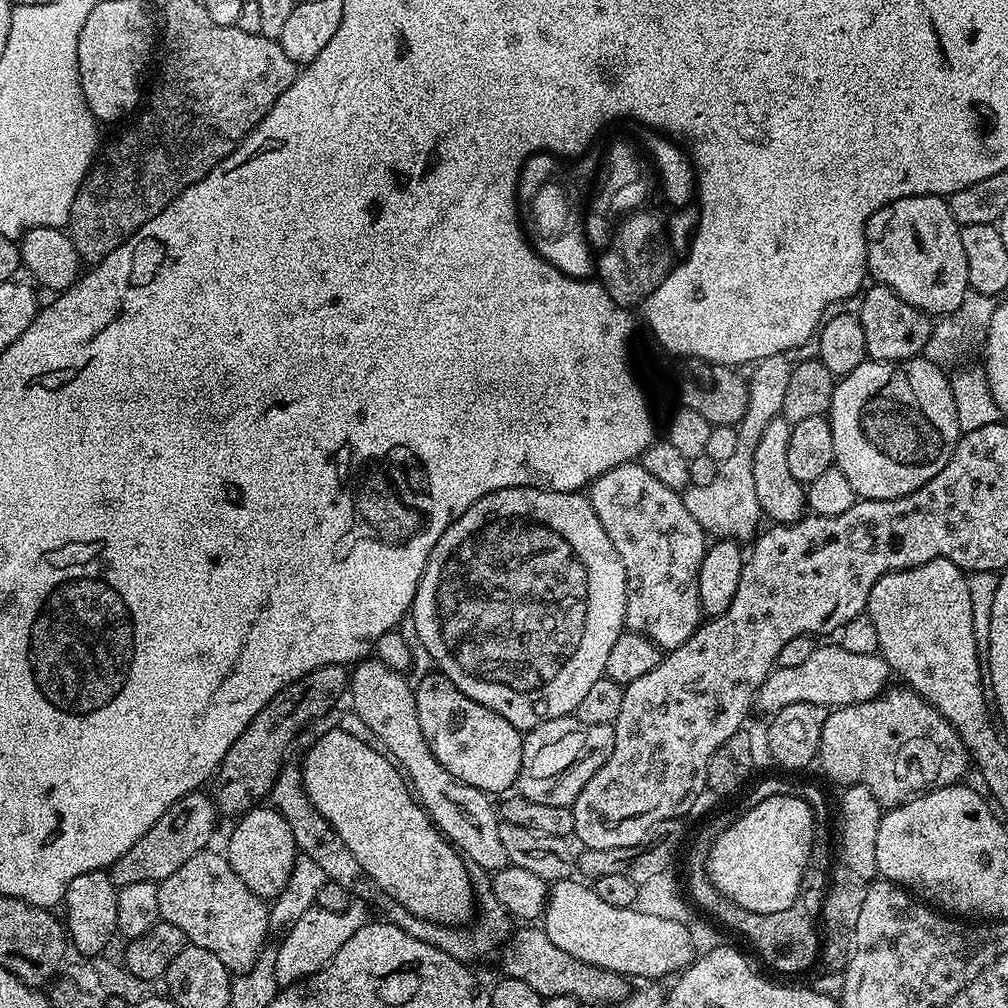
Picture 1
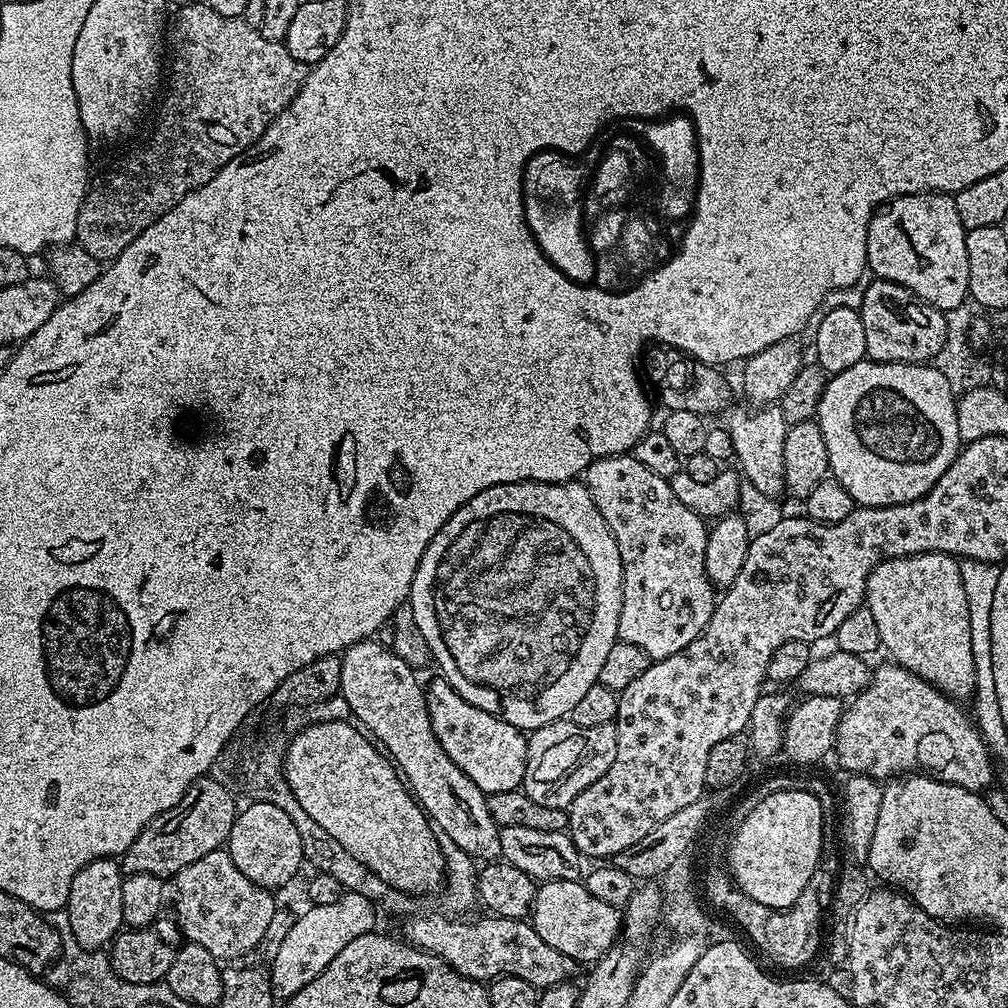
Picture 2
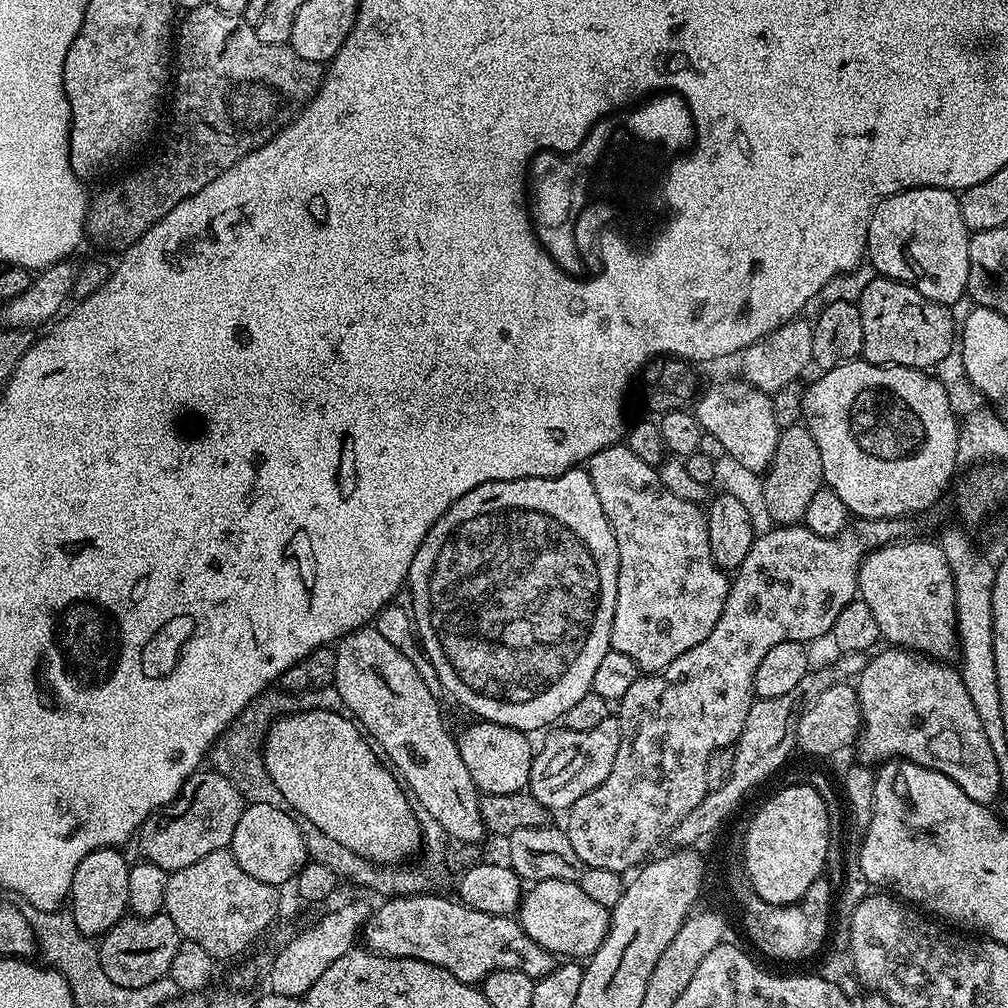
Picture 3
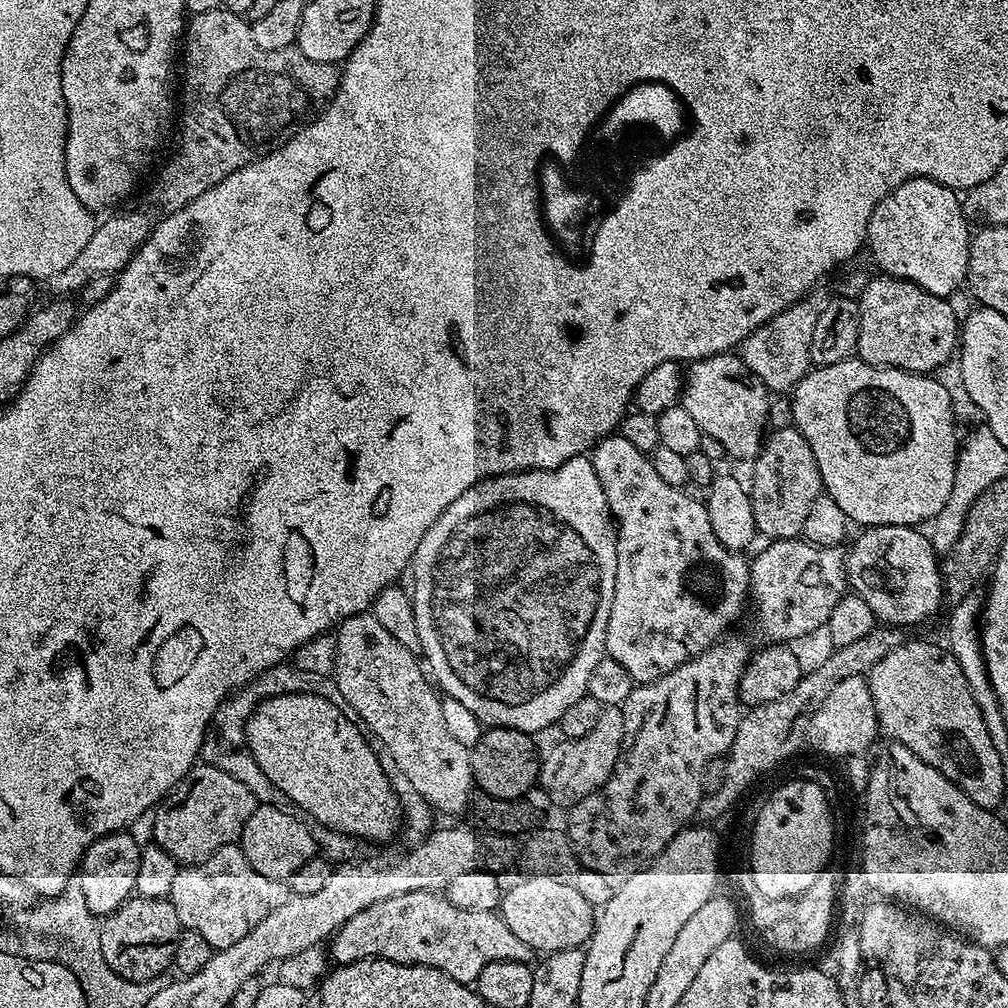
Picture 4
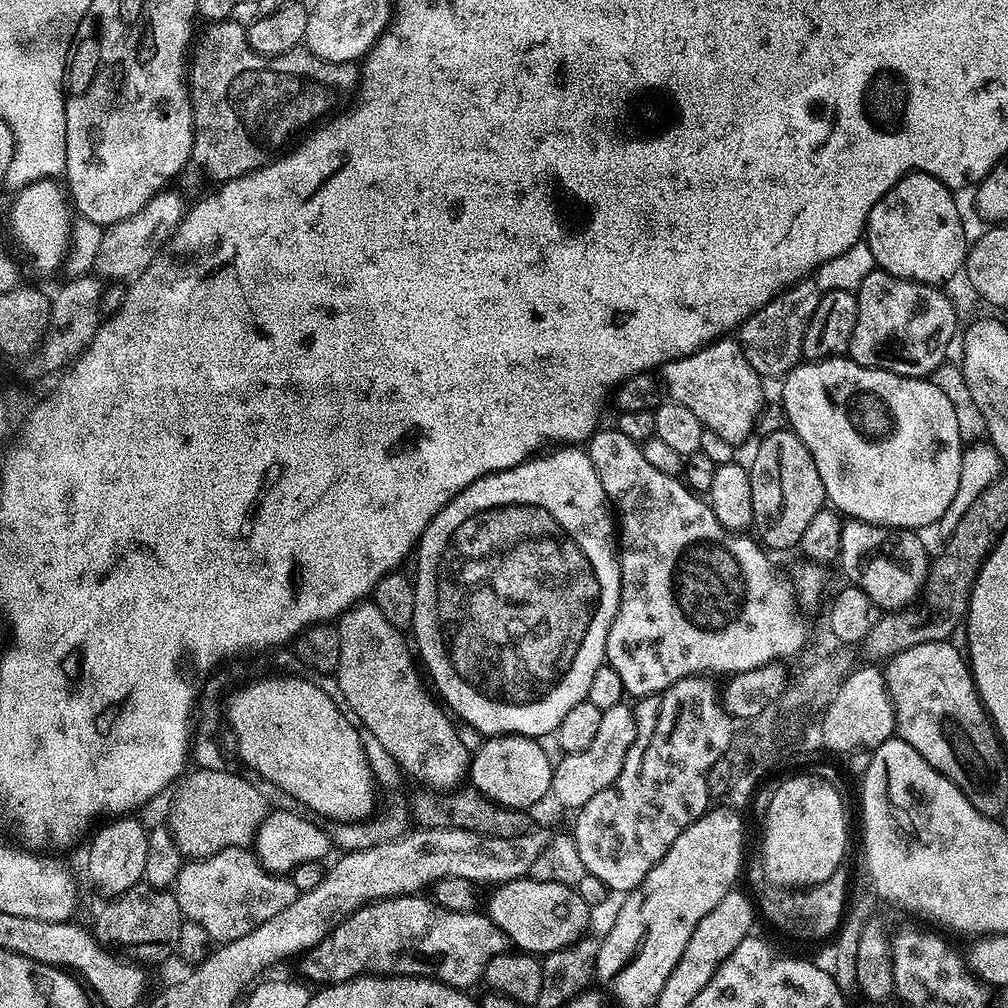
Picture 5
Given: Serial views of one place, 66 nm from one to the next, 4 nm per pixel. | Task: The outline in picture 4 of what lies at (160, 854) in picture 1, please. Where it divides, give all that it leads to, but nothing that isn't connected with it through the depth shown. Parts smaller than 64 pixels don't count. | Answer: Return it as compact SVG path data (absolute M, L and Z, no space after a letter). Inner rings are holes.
M197 762L180 779L179 784L168 793L163 803L156 808L157 818L154 823L152 839L166 854L176 859L177 865L201 864L222 846L236 844L239 841L246 822L250 822L250 814L254 814L257 807L258 803L254 794L237 779L212 765Z

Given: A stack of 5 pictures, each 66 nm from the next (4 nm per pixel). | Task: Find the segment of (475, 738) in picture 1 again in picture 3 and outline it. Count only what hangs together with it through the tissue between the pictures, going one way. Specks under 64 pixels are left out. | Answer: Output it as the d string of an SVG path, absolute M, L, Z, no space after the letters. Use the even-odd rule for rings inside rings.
M489 720L472 722L464 733L456 736L456 745L462 754L462 762L466 762L466 770L470 770L470 778L481 793L510 794L523 792L528 787L534 744L529 737L517 728L495 724Z

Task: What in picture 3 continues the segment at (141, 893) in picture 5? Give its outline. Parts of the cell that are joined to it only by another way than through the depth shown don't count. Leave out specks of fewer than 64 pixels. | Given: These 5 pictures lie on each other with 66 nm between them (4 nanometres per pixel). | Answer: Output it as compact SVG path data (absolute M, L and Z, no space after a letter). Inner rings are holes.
M162 911L153 916L125 915L123 920L99 937L102 967L111 982L124 987L142 987L168 976L182 937L178 926Z

